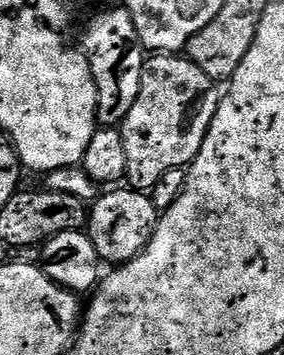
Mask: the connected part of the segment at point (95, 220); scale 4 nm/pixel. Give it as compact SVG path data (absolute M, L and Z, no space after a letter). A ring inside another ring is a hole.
M107 189L90 204L85 233L93 241L104 264L128 263L142 253L159 224L160 211L153 205L150 194L134 189Z

